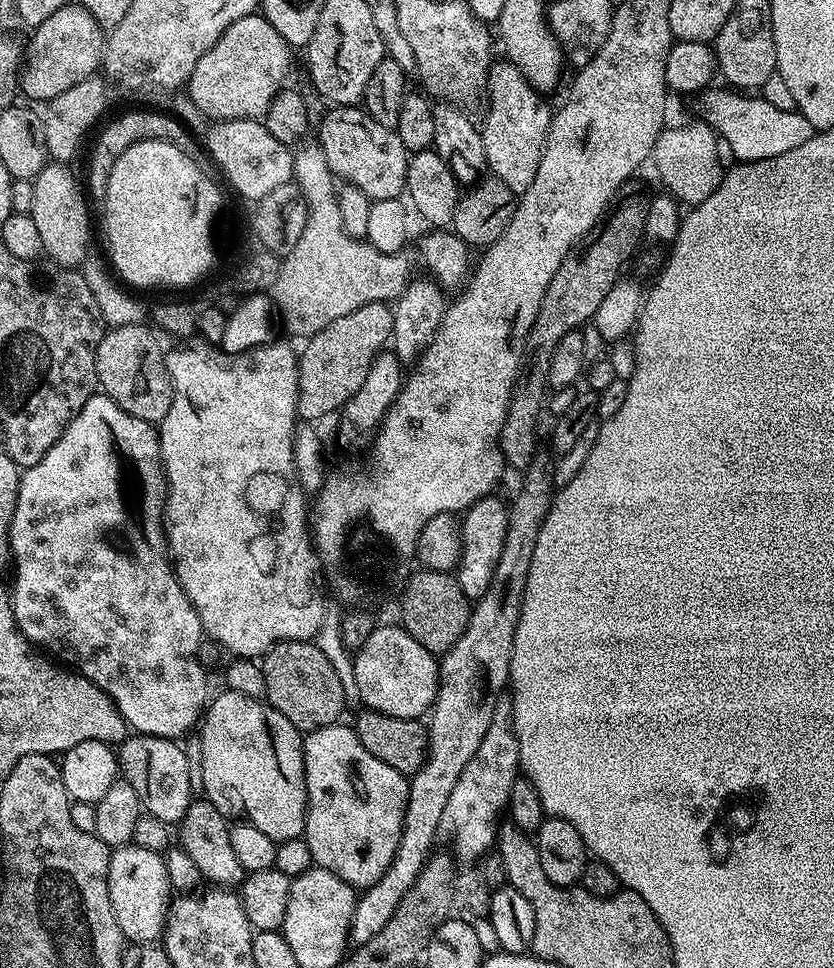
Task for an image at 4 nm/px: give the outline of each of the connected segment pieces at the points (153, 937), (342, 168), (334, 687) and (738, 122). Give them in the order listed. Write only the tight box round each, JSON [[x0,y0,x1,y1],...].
[[108,846,174,946],[318,106,410,201],[262,640,346,734],[702,86,814,158]]

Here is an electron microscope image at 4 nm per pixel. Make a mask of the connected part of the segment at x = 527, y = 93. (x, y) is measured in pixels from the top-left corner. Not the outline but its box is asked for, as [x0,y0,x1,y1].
[482,62,554,194]

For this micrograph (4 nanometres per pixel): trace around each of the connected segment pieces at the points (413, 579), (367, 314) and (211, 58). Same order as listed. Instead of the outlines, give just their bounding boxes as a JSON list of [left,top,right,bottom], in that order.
[[399,571,473,654],[296,302,394,422],[186,14,293,121]]

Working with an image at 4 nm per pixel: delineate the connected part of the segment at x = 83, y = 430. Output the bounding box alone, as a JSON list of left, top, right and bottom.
[8,394,210,740]

